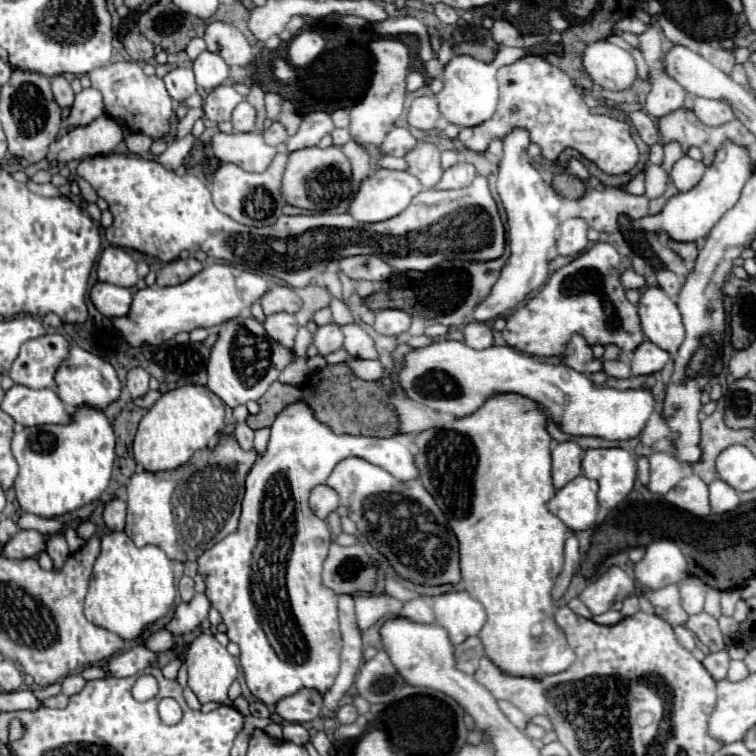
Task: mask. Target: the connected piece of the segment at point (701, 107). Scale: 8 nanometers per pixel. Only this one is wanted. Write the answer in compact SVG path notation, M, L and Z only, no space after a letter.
M695 98L693 112L707 126L721 126L731 122L731 118L735 118L733 110L725 102L709 100L709 98Z

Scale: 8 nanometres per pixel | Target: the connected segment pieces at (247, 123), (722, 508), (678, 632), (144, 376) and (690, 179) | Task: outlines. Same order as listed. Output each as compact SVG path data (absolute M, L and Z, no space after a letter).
M241 102L235 110L233 110L233 128L237 132L255 132L255 108L249 102Z
M715 480L709 484L709 502L711 502L711 512L725 514L739 506L739 496L727 482Z
M677 626L677 628L675 628L675 636L677 636L677 640L679 640L679 644L681 644L683 648L695 650L695 638L693 638L693 632L691 632L691 630L687 630L685 626Z
M131 368L127 372L127 390L131 392L131 398L139 398L145 396L149 390L149 374L143 368Z
M685 154L681 160L675 162L671 170L671 180L679 192L687 192L699 184L699 178L703 178L703 172L705 172L705 164Z

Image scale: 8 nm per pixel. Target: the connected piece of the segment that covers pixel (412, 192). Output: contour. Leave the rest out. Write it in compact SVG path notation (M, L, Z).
M379 168L375 172L375 176L369 176L367 180L361 182L361 188L359 188L357 196L353 198L353 202L349 206L349 214L355 220L359 220L359 222L381 222L381 220L389 220L389 218L401 214L409 206L409 202L421 190L425 190L423 184L415 176L411 176L409 172Z

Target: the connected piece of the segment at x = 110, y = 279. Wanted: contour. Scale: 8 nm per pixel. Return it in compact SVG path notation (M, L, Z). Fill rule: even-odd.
M107 246L97 264L97 276L101 282L133 288L137 284L137 264L119 246Z

